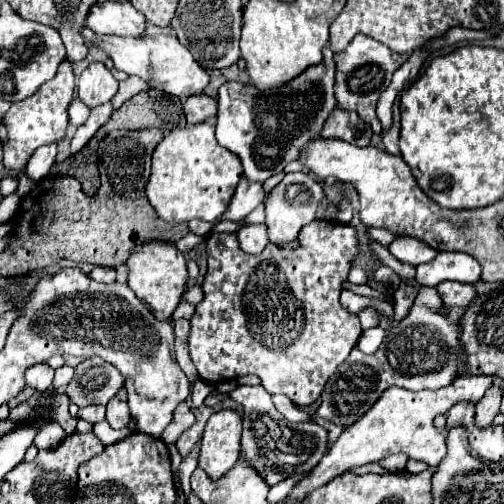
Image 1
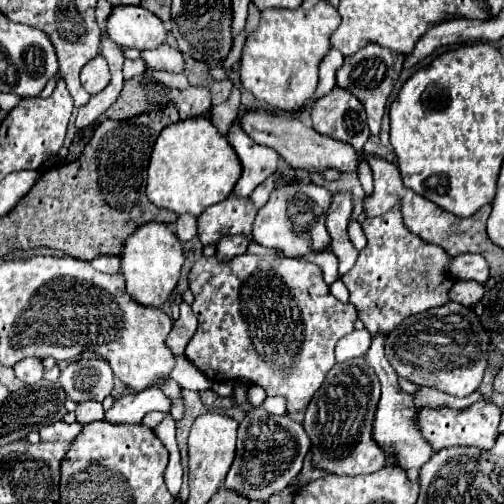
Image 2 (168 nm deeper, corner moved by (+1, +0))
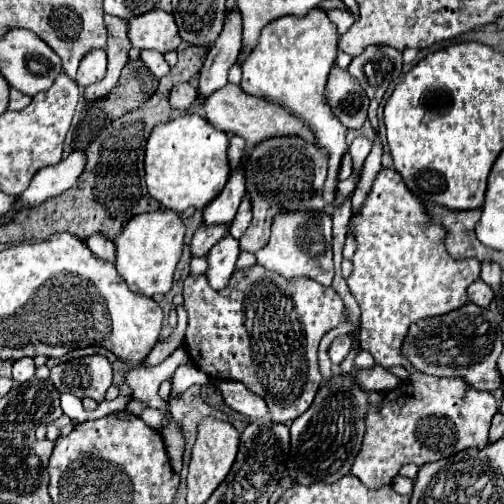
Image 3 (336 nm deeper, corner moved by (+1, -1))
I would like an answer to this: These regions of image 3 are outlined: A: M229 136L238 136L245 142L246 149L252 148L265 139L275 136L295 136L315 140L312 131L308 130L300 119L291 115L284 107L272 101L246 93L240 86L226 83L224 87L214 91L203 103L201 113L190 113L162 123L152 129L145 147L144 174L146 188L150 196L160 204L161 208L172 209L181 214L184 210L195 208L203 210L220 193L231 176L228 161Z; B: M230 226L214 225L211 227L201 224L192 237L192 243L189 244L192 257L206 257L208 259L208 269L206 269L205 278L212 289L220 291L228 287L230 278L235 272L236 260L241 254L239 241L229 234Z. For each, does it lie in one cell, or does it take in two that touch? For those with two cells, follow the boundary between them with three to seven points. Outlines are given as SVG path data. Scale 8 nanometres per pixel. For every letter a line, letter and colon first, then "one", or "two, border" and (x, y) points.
A: two, border (201, 112), (214, 127), (223, 130), (229, 135)
B: two, border (228, 234), (221, 237), (205, 255)

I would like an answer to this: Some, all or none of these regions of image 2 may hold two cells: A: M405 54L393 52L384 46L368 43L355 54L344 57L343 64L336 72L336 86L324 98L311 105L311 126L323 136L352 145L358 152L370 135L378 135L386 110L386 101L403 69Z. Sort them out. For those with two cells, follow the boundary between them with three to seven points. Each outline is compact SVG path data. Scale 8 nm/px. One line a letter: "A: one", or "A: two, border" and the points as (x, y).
A: two, border (336, 86), (347, 89), (363, 105), (366, 121), (371, 133)

